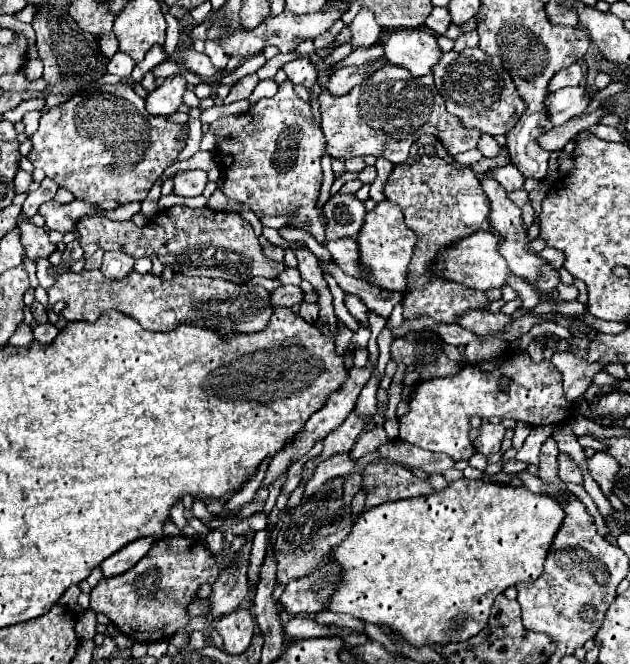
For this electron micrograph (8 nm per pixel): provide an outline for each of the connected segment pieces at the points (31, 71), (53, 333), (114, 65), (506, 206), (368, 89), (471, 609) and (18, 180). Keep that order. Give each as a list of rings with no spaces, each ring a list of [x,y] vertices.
[[[39,57],[29,59],[29,63],[25,65],[25,75],[27,75],[27,79],[29,79],[29,81],[35,81],[35,79],[41,77],[41,73],[43,73],[43,61],[41,61]]]
[[[39,323],[33,329],[35,341],[41,343],[41,345],[49,345],[57,337],[57,333],[59,333],[59,329],[55,325],[51,325],[51,323]]]
[[[115,53],[115,57],[109,61],[107,65],[107,73],[117,75],[117,77],[129,77],[133,71],[135,63],[131,61],[131,57],[127,57],[127,53]]]
[[[481,177],[481,185],[483,185],[483,191],[489,199],[489,205],[491,205],[491,213],[489,213],[489,221],[491,221],[491,227],[495,231],[495,235],[501,237],[501,243],[499,243],[499,253],[507,259],[507,265],[513,273],[525,277],[531,285],[537,285],[541,287],[541,291],[551,291],[559,285],[559,273],[549,267],[539,255],[533,255],[533,253],[527,253],[525,251],[525,245],[529,243],[527,239],[527,231],[523,229],[523,223],[521,223],[521,217],[519,217],[519,207],[507,199],[507,193],[503,187],[495,185],[495,181],[491,181],[491,177]]]
[[[385,65],[347,95],[337,97],[323,91],[319,95],[319,111],[321,129],[327,137],[327,153],[335,159],[375,155],[399,165],[407,161],[413,141],[427,133],[445,143],[447,153],[455,157],[457,153],[475,149],[481,137],[477,129],[463,129],[455,117],[447,117],[443,97],[439,97],[431,75],[413,77],[397,65]]]
[[[459,479],[449,483],[447,489],[433,493],[429,497],[415,497],[407,501],[393,501],[387,505],[373,507],[365,513],[361,513],[359,521],[355,523],[355,529],[351,535],[343,541],[343,545],[337,545],[331,551],[331,561],[341,565],[343,579],[335,587],[335,593],[329,599],[327,611],[333,613],[349,613],[357,619],[363,619],[365,623],[373,623],[377,627],[387,625],[393,633],[401,635],[409,645],[421,647],[421,645],[445,645],[445,643],[459,643],[467,641],[469,637],[477,635],[487,627],[489,613],[493,607],[493,601],[497,595],[501,595],[505,589],[515,587],[517,583],[535,581],[543,573],[543,561],[547,559],[547,549],[551,545],[551,537],[555,537],[555,529],[563,523],[563,509],[559,509],[559,503],[549,495],[531,493],[527,487],[511,487],[511,485],[499,485],[499,483],[485,483],[481,479]]]
[[[19,171],[17,177],[15,177],[15,191],[17,193],[27,193],[31,183],[33,183],[33,175],[25,173],[25,171]]]

